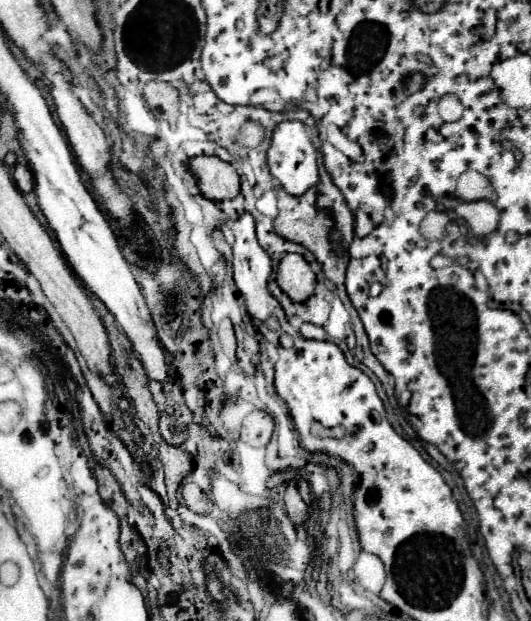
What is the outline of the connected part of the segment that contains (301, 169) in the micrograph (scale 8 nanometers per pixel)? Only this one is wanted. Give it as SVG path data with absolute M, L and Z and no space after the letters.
M286 120L280 126L276 126L272 134L272 144L268 150L268 166L270 174L280 182L284 192L290 196L302 196L306 190L316 186L318 178L318 164L316 164L316 148L308 140L306 126L298 120Z

